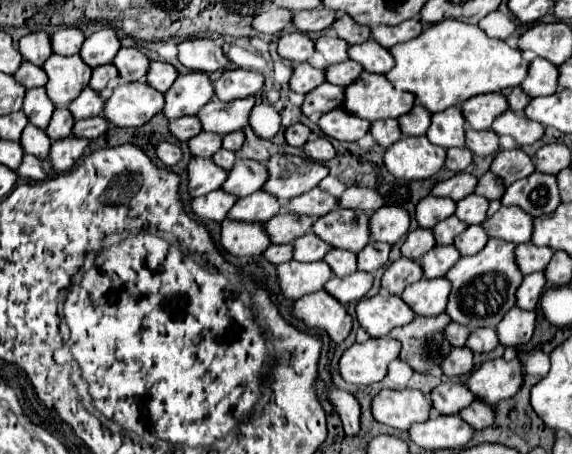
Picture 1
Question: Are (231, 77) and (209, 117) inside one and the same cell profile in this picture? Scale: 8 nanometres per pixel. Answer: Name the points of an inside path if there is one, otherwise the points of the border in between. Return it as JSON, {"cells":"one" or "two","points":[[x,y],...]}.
{"cells":"two","points":[[215,97],[217,99],[222,100],[222,102],[225,103],[231,102],[232,100],[239,100],[242,98],[256,97]]}

